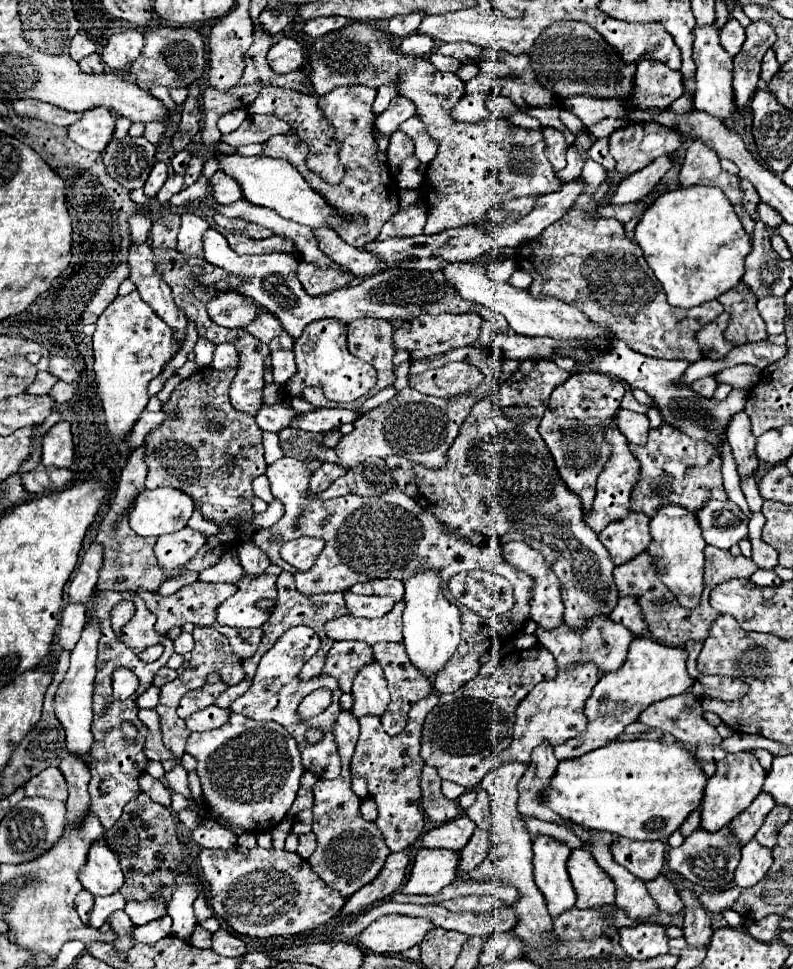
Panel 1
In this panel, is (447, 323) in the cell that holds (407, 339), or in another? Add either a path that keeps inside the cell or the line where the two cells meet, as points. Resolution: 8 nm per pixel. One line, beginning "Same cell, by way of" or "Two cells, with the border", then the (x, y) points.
Same cell, by way of (407, 338)

